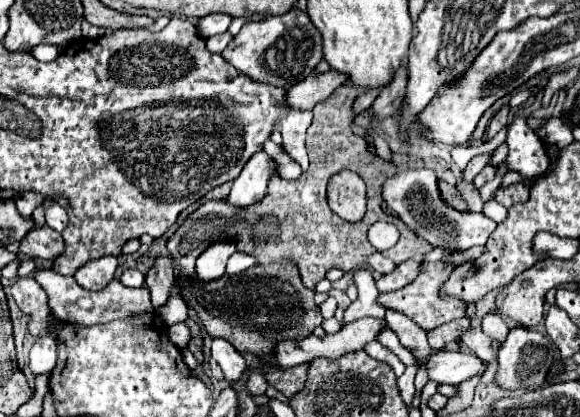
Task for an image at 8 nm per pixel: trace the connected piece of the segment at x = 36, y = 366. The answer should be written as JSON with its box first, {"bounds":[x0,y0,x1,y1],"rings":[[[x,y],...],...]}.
{"bounds":[29,337,57,375],"rings":[[[45,337],[45,339],[37,339],[33,349],[31,349],[31,355],[29,355],[29,367],[35,375],[49,375],[55,367],[55,361],[57,361],[57,345],[55,345],[55,339],[53,337]]]}

